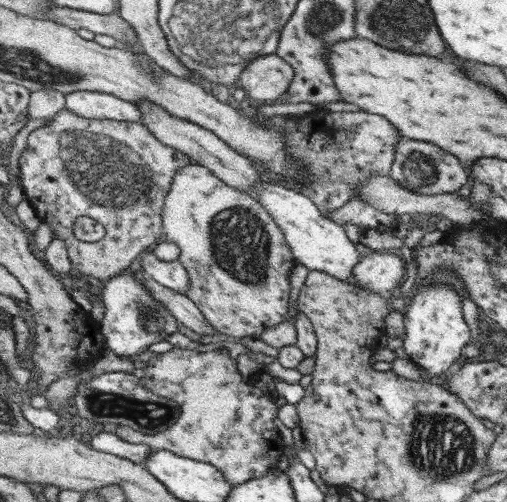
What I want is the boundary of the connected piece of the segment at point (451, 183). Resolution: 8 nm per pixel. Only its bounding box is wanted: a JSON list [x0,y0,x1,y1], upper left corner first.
[391,139,468,195]

